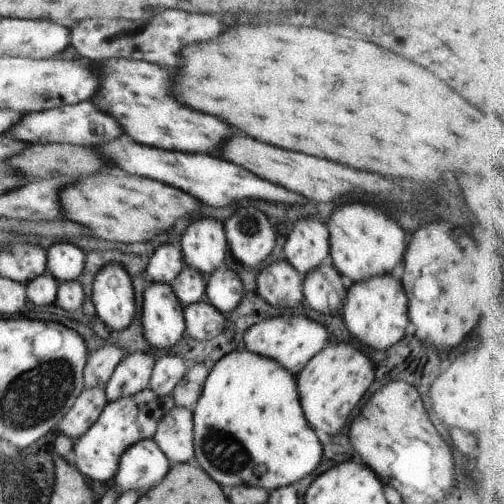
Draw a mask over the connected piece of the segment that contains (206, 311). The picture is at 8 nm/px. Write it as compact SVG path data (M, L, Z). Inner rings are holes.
M205 298L194 304L183 307L183 317L185 320L185 332L194 340L210 340L218 336L224 327L228 316Z

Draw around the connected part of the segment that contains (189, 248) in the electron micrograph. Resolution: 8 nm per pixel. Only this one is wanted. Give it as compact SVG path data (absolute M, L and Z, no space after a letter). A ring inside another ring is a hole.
M215 214L212 218L192 222L181 232L181 251L186 265L197 268L203 276L209 276L224 266L229 246L225 223Z

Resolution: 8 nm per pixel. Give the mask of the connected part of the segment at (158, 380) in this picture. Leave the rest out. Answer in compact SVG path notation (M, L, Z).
M166 354L159 358L154 365L149 387L159 396L170 395L174 387L187 371L187 364L182 356Z

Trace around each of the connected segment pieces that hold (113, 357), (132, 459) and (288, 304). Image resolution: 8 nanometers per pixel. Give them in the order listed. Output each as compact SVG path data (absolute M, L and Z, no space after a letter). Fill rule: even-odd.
M106 344L87 356L83 370L83 383L86 387L105 386L118 364L127 355L125 350L114 344Z
M144 439L124 452L117 470L116 490L148 490L168 474L172 463L156 441Z
M285 258L265 263L259 271L255 292L266 302L278 310L296 308L302 302L305 277L289 265Z

